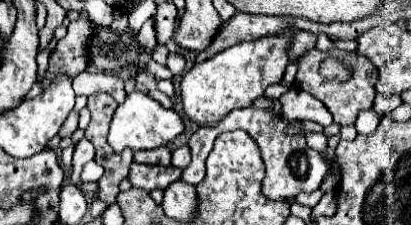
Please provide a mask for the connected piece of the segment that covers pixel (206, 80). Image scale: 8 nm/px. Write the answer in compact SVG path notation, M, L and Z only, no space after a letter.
M293 34L269 36L253 42L235 44L205 62L197 62L189 72L183 74L179 84L179 98L183 110L197 126L215 126L223 116L235 108L247 108L255 98L263 96L269 84L277 84L287 68L287 46Z

